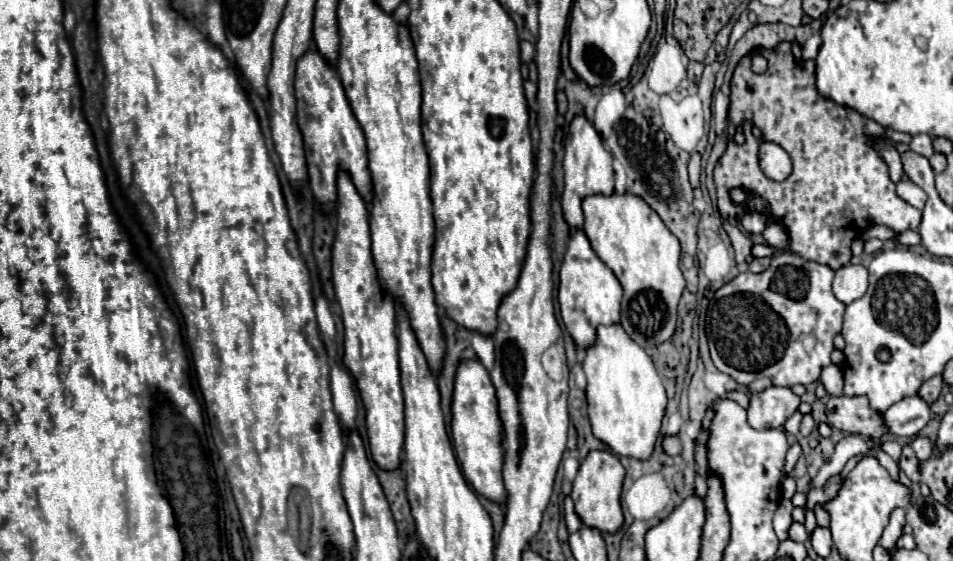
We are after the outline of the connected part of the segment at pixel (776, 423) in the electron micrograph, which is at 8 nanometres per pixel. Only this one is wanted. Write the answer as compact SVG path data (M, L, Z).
M766 388L764 392L752 394L750 408L748 408L748 422L756 430L768 430L768 428L782 428L782 424L798 410L800 398L790 388Z

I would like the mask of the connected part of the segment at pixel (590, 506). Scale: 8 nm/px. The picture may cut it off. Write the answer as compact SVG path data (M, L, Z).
M592 450L586 456L586 460L580 464L578 476L574 480L574 490L570 494L574 500L574 510L584 526L614 534L624 524L624 516L622 516L622 508L620 508L622 480L624 480L624 468L622 468L618 456L604 452L604 450Z

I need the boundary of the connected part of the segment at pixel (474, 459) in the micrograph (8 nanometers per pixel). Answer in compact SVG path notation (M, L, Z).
M480 360L460 362L454 384L454 400L452 400L452 440L454 440L456 458L460 462L464 478L472 484L472 488L480 496L496 504L506 504L508 490L502 478L504 430L496 402L498 402L496 388L482 362Z

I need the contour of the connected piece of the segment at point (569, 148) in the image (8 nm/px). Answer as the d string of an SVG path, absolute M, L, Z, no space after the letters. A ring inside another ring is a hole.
M576 116L570 124L566 142L564 142L564 192L562 192L562 210L564 220L570 228L582 228L582 200L592 194L604 194L610 196L614 192L614 170L612 170L612 156L604 148L604 142L592 122L586 120L586 116Z

